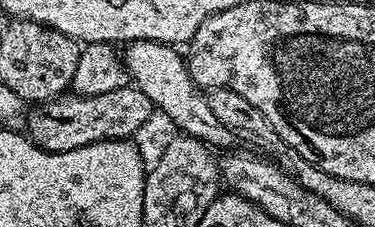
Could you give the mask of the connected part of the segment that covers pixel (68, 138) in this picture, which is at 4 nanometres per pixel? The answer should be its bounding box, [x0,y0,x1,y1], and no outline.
[27,83,154,153]

